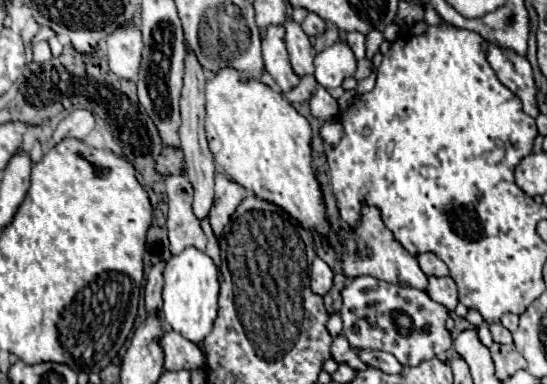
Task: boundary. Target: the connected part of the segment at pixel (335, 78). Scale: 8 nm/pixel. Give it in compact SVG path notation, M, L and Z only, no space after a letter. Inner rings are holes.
M342 40L334 42L330 48L318 52L314 56L314 78L324 88L338 88L344 78L354 76L356 58L350 46Z

